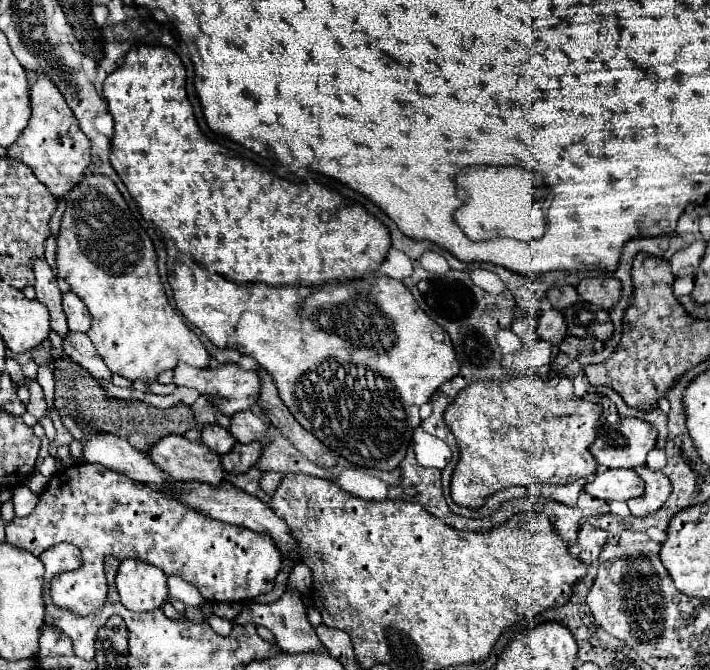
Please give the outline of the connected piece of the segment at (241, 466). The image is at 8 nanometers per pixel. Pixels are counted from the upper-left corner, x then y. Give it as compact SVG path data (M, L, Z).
M250 442L250 444L236 444L232 452L222 456L222 466L228 472L246 472L256 464L260 458L262 444L260 442Z

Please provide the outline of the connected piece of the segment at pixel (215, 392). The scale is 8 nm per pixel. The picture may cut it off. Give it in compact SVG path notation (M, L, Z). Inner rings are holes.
M178 362L174 368L174 384L176 386L190 386L196 388L202 396L206 396L213 404L218 406L224 414L232 416L238 410L254 408L258 390L260 390L260 378L256 372L242 370L238 364L222 364L222 366L206 366L206 368L192 368L184 362Z

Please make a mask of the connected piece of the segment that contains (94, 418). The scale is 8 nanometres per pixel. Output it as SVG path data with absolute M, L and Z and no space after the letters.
M44 340L30 352L32 360L42 366L42 364L52 364L54 362L54 382L56 382L56 410L60 416L72 416L80 414L92 428L110 432L116 436L124 436L136 450L148 452L148 448L160 440L166 434L184 434L190 428L196 428L196 420L192 414L192 408L188 404L176 404L166 410L158 410L152 404L140 402L140 400L120 400L106 396L102 386L98 384L96 378L92 378L86 368L82 368L78 362L70 360L68 356L62 358L52 358L52 344L50 340Z

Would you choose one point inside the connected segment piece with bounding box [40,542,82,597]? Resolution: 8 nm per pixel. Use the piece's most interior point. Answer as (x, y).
(66, 556)

